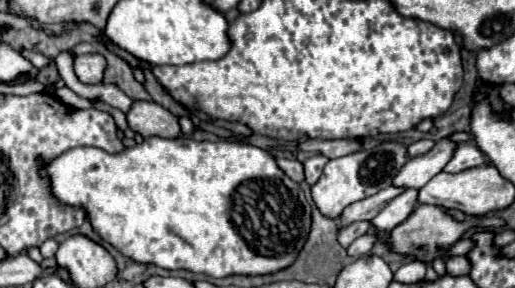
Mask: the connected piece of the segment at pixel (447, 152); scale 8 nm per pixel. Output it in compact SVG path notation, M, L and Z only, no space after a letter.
M447 137L439 139L437 145L419 157L411 157L405 167L401 167L401 171L393 177L391 185L393 187L403 187L403 189L421 189L435 173L443 171L445 163L453 157L455 151L453 141L449 141Z

